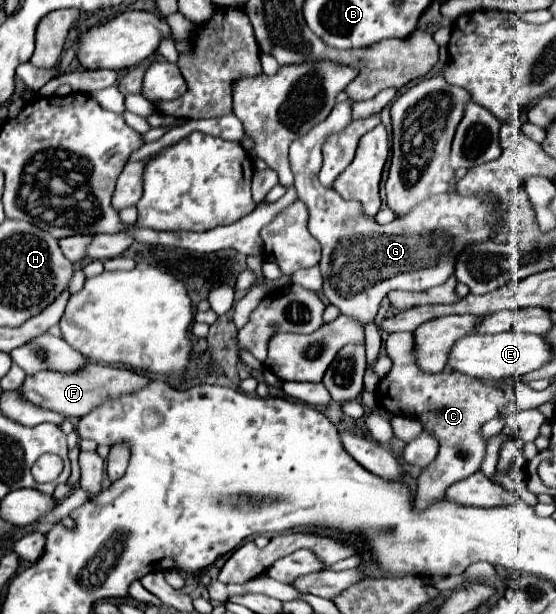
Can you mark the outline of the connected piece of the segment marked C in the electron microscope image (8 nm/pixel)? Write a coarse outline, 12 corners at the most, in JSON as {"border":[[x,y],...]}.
{"border":[[390,333],[380,407],[440,441],[414,503],[480,469],[480,429],[506,395],[458,371],[422,371],[414,333]]}

